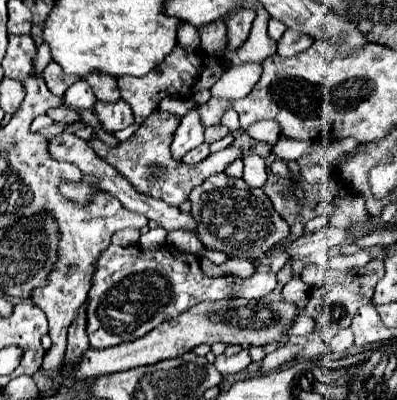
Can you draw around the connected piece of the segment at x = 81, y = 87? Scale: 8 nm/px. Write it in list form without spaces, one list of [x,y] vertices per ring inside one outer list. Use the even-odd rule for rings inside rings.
[[[78,79],[74,85],[70,85],[64,93],[64,103],[74,109],[74,111],[84,111],[94,107],[96,97],[92,93],[92,89],[84,83],[84,79]]]

